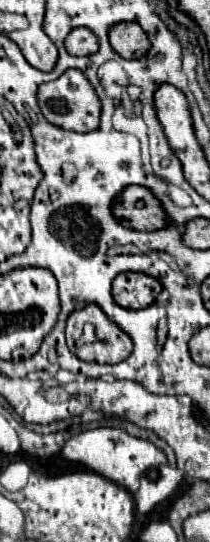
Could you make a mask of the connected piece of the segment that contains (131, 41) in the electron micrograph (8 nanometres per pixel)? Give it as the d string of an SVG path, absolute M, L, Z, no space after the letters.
M116 23L108 37L112 49L124 59L140 59L150 49L150 41L138 23Z

